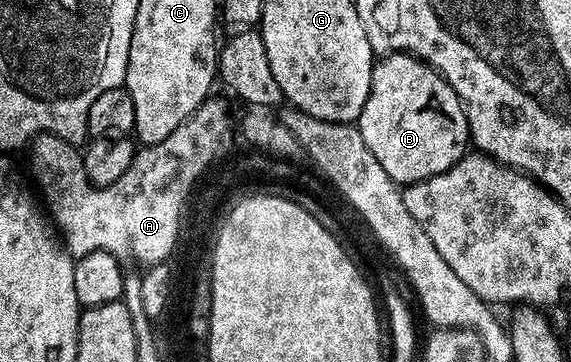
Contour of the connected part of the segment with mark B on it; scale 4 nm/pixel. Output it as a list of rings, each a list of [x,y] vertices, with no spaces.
[[[411,53],[383,56],[373,66],[370,93],[358,120],[366,149],[397,185],[446,173],[470,147],[464,103],[439,71]]]

